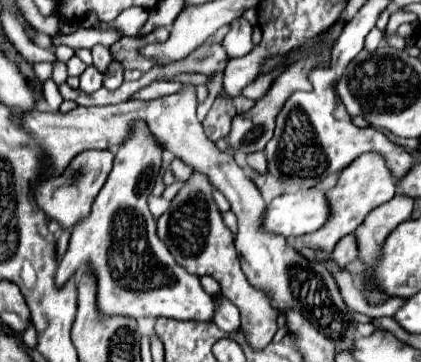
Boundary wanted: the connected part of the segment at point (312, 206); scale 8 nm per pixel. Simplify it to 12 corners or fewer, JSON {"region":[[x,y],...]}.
{"region":[[325,194],[273,198],[263,230],[285,238],[315,232],[329,218]]}

